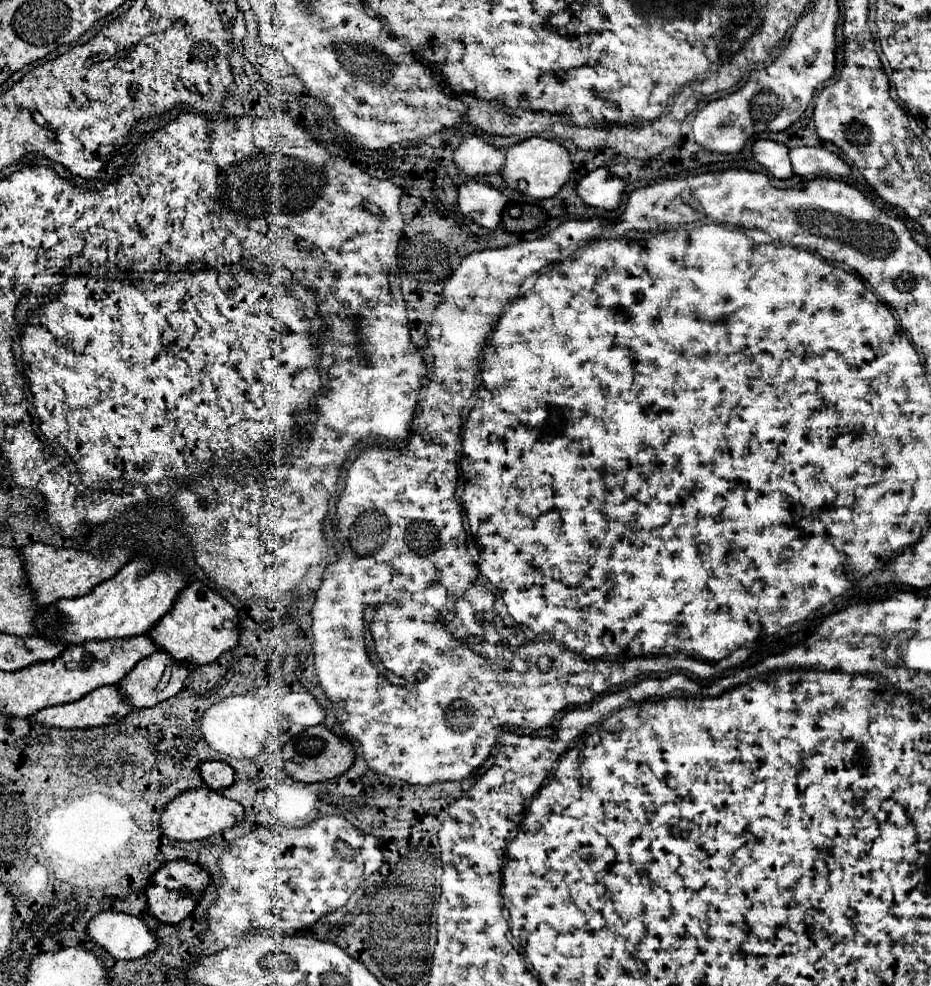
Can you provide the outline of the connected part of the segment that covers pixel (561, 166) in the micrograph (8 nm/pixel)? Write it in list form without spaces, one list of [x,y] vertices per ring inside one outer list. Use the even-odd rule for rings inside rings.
[[[530,137],[518,145],[512,145],[506,149],[506,163],[500,171],[504,183],[508,189],[516,189],[516,183],[524,179],[526,191],[524,195],[534,197],[534,199],[544,199],[544,197],[554,197],[558,189],[568,181],[572,173],[572,159],[570,153],[556,141],[548,141],[542,137]]]

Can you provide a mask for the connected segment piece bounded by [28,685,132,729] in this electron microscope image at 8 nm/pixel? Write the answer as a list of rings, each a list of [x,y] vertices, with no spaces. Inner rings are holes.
[[[116,685],[100,687],[88,693],[84,699],[42,709],[28,717],[28,721],[58,727],[58,729],[90,729],[100,725],[110,725],[120,717],[128,715],[132,705],[124,701]]]

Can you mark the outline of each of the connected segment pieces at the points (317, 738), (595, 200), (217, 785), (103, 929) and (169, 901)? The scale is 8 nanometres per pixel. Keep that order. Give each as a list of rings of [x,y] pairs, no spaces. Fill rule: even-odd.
[[[324,725],[308,727],[302,733],[288,739],[288,743],[280,749],[284,757],[284,771],[288,777],[304,783],[316,783],[316,781],[328,781],[344,773],[352,767],[354,761],[354,747],[348,739],[334,735]]]
[[[594,169],[588,175],[584,175],[576,185],[576,193],[584,203],[606,211],[618,207],[622,191],[624,181],[612,175],[608,169]]]
[[[204,761],[200,763],[200,777],[206,787],[220,791],[234,783],[234,769],[222,761]]]
[[[98,913],[88,923],[88,939],[114,959],[138,959],[158,947],[146,923],[126,913]]]
[[[178,859],[178,861],[170,861],[168,865],[162,865],[152,879],[148,879],[146,885],[146,903],[148,903],[148,913],[162,921],[162,923],[180,923],[184,917],[188,917],[200,897],[200,891],[208,885],[210,877],[194,863],[186,861],[186,859]]]

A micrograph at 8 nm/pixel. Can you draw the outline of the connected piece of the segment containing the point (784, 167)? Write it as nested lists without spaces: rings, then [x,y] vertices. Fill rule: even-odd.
[[[760,139],[760,141],[754,143],[752,151],[754,151],[754,159],[760,165],[764,165],[776,179],[784,181],[784,179],[790,179],[794,175],[794,169],[792,169],[786,145]]]

